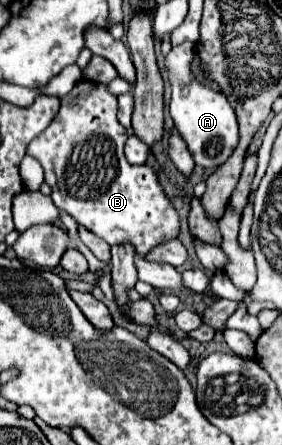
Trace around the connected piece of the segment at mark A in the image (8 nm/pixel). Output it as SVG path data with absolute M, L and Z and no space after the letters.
M193 43L177 45L165 55L165 69L169 75L169 83L173 87L171 117L175 121L175 127L179 127L179 131L193 155L193 161L201 167L219 167L231 157L231 153L235 151L235 147L239 143L237 115L223 93L217 93L217 91L201 85L195 79L195 75L191 73L191 59L195 55L196 48Z

